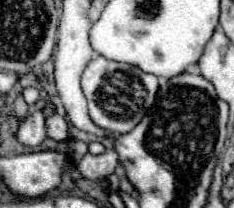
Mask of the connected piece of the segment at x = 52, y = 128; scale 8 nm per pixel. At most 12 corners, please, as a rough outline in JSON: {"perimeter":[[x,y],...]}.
{"perimeter":[[57,112],[45,118],[47,136],[67,140],[67,122]]}

